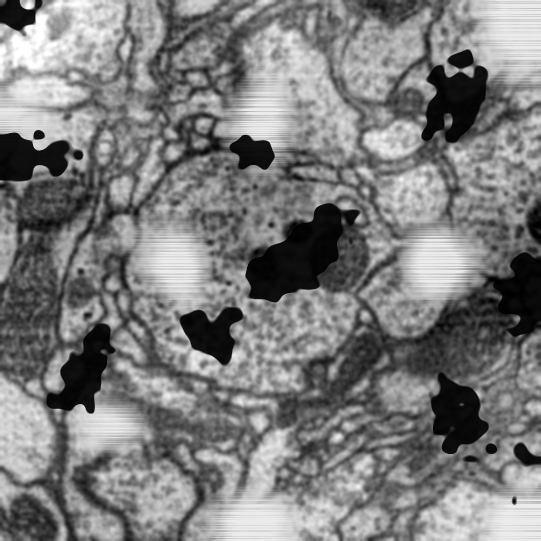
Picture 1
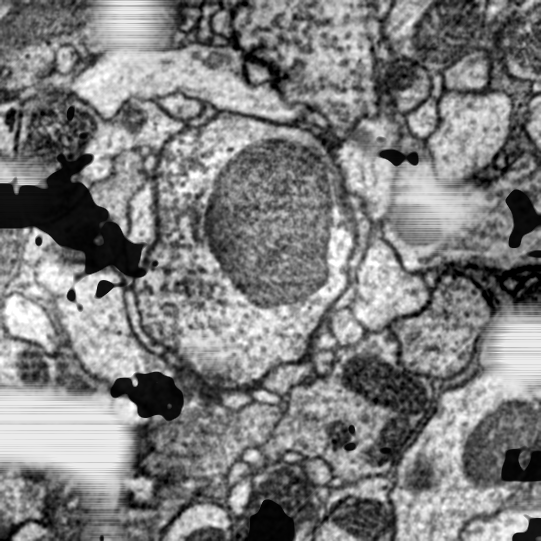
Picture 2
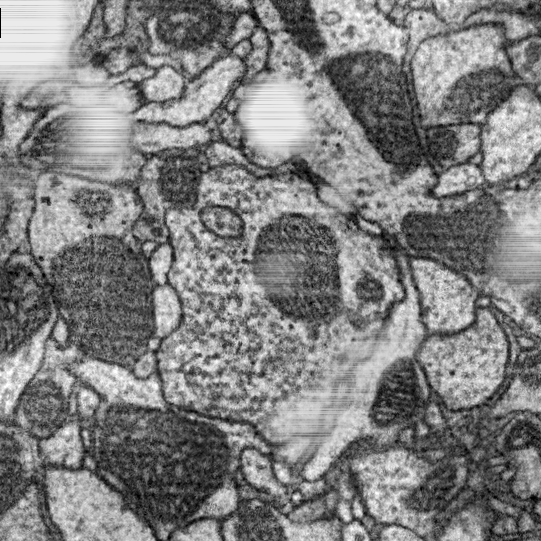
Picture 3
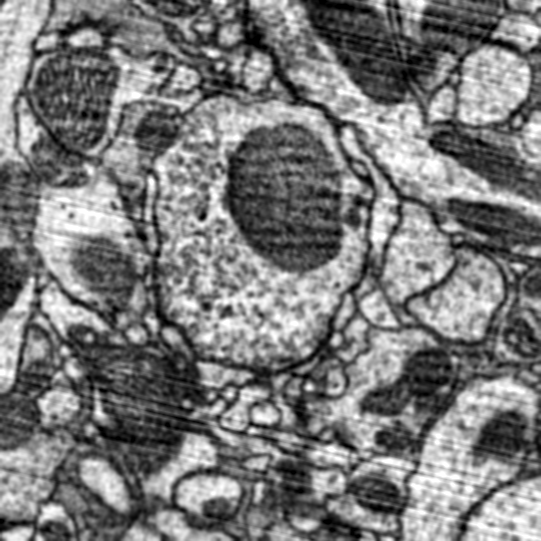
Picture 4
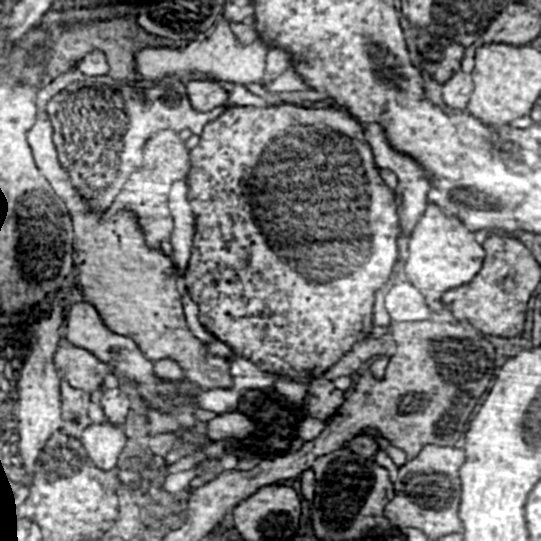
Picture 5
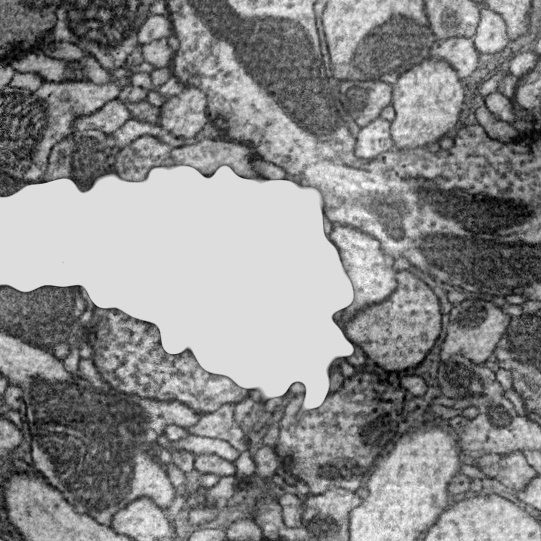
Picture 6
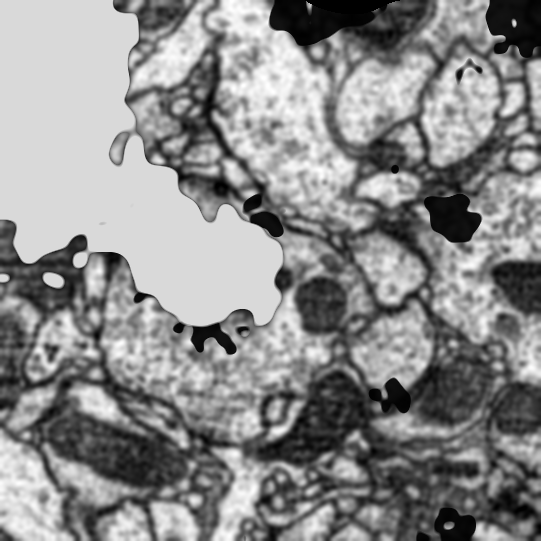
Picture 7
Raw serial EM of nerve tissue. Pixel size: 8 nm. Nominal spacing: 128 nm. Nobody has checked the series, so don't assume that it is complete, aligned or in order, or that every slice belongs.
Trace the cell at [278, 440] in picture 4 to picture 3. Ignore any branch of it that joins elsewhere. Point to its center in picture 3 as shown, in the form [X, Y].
[258, 469]

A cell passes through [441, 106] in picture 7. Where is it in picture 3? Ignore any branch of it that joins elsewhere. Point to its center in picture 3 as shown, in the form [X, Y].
[514, 134]

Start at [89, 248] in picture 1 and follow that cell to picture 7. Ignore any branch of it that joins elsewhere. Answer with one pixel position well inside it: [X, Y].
[59, 339]

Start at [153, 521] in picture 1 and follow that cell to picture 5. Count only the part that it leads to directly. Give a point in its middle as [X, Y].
[271, 515]

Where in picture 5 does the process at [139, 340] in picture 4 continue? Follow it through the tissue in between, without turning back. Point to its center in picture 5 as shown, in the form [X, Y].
[167, 368]

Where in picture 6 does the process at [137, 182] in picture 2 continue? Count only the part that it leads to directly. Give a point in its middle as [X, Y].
[82, 163]

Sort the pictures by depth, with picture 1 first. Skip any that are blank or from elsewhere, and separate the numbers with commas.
1, 7, 3, 6, 4, 5, 2

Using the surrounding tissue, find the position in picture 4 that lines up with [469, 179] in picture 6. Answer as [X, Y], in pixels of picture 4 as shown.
[533, 150]

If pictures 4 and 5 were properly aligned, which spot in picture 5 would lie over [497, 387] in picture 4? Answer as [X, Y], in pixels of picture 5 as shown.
[537, 372]

